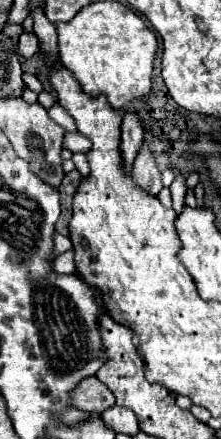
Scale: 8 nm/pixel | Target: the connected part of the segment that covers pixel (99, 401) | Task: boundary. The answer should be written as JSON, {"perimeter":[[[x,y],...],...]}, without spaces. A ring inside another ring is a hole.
{"perimeter":[[[91,376],[91,378],[85,378],[73,390],[71,404],[75,408],[87,410],[91,414],[101,414],[107,408],[115,406],[115,396],[113,396],[113,392],[103,382],[99,382],[95,376]]]}

